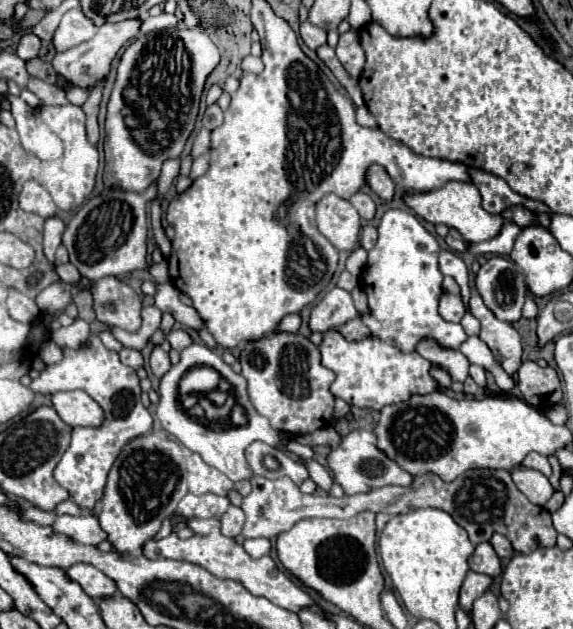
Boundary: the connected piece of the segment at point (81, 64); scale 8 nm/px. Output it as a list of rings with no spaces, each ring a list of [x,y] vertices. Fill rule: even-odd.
[[[124,20],[124,22],[100,26],[92,40],[82,42],[80,46],[70,48],[70,50],[54,56],[52,64],[56,64],[56,74],[62,76],[64,86],[78,86],[78,88],[84,88],[84,90],[92,90],[98,82],[104,82],[108,78],[110,62],[114,60],[118,50],[124,46],[124,42],[138,36],[138,28],[140,28],[140,20]]]

